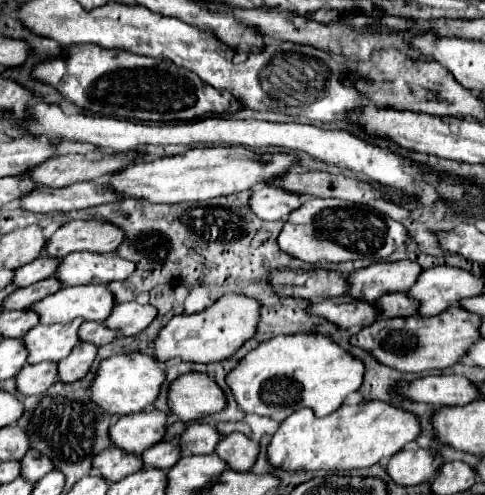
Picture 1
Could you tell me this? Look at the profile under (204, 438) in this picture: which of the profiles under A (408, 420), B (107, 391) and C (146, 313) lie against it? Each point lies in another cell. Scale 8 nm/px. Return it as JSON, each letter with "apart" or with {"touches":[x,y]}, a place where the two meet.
{"A":"apart","B":"apart","C":"apart"}

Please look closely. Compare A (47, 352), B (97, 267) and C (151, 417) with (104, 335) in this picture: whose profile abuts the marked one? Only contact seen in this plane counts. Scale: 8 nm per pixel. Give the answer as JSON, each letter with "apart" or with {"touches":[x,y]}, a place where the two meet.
{"A":{"touches":[79,330]},"B":"apart","C":"apart"}

